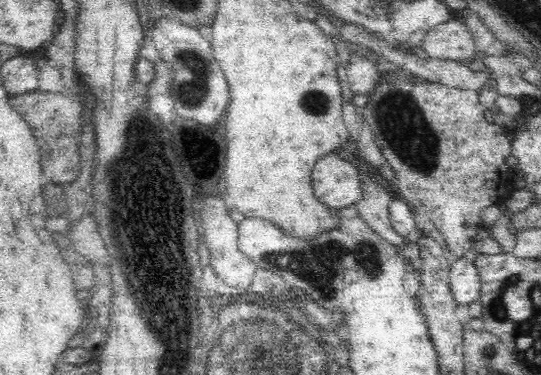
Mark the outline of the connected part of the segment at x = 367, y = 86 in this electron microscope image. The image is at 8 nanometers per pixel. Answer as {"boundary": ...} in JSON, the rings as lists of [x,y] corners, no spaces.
{"boundary":[[[351,55],[345,69],[350,90],[354,94],[368,94],[383,77],[372,59],[360,55]]]}

